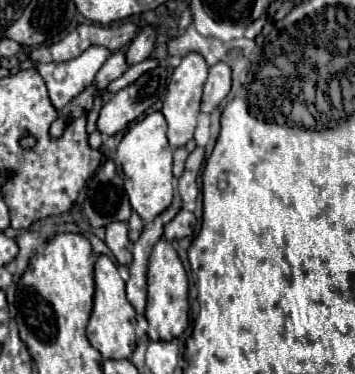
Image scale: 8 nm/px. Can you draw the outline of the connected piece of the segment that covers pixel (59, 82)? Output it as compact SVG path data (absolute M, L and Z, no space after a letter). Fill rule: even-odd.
M90 46L82 56L72 58L68 62L50 62L50 64L36 64L40 76L48 86L48 94L52 106L62 110L78 92L88 88L94 82L96 72L108 60L110 50L102 46Z

